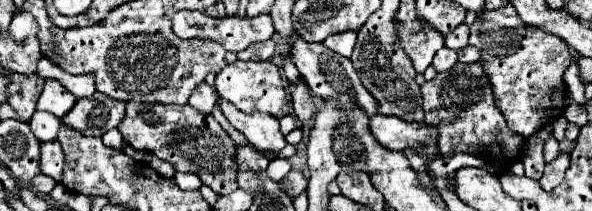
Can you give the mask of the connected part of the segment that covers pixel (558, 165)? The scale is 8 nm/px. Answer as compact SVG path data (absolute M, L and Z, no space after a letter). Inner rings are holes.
M559 154L551 164L545 166L545 172L539 180L541 188L545 192L551 192L555 186L559 186L565 178L565 172L567 172L567 166L569 166L569 154Z

